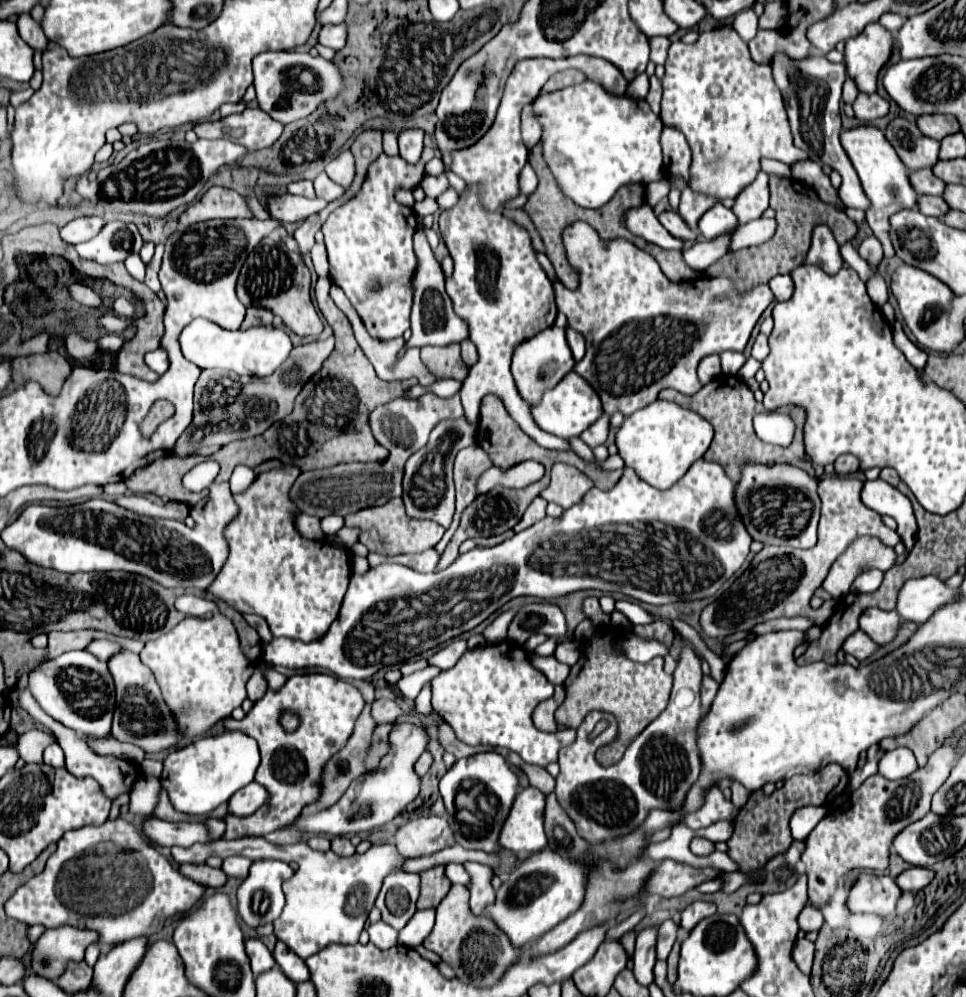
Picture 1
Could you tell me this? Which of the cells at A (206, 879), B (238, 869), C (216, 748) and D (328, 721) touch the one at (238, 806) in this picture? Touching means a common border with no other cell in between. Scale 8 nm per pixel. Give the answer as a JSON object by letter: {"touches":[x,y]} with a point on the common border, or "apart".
{"A":"apart","B":"apart","C":{"touches":[240,788]},"D":{"touches":[257,808]}}

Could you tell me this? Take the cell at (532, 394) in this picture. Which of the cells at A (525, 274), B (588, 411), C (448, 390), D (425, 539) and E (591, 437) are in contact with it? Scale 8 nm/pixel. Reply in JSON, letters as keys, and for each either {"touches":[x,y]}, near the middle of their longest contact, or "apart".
{"A":{"touches":[510,365]},"B":{"touches":[551,388]},"C":"apart","D":"apart","E":"apart"}

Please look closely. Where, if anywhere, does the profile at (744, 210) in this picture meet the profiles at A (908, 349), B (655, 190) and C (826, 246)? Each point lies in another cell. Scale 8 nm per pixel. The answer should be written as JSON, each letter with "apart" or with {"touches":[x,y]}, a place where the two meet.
{"A":"apart","B":"apart","C":"apart"}

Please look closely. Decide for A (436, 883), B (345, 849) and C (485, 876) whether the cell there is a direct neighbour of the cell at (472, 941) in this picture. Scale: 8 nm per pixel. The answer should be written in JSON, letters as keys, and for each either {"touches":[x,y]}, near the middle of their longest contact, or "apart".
{"A":{"touches":[444,896]},"B":"apart","C":{"touches":[469,903]}}

